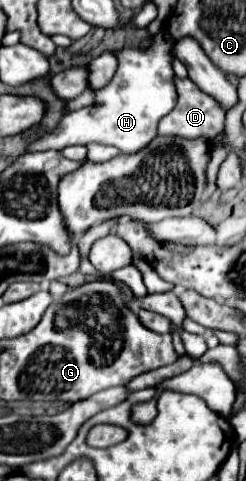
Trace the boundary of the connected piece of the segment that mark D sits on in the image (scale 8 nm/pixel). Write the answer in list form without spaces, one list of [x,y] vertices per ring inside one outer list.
[[[175,78],[175,86],[177,86],[179,100],[177,100],[175,110],[159,122],[159,136],[187,138],[187,140],[195,140],[195,138],[213,140],[215,136],[219,136],[225,128],[227,110],[213,96],[199,90],[199,86],[195,86],[195,82],[191,82],[189,78]]]

